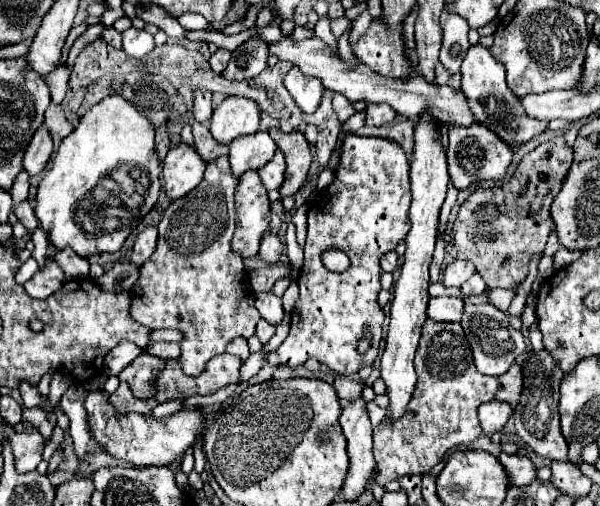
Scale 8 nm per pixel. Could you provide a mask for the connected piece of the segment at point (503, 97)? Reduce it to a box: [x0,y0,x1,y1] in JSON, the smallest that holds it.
[461,44,547,146]

